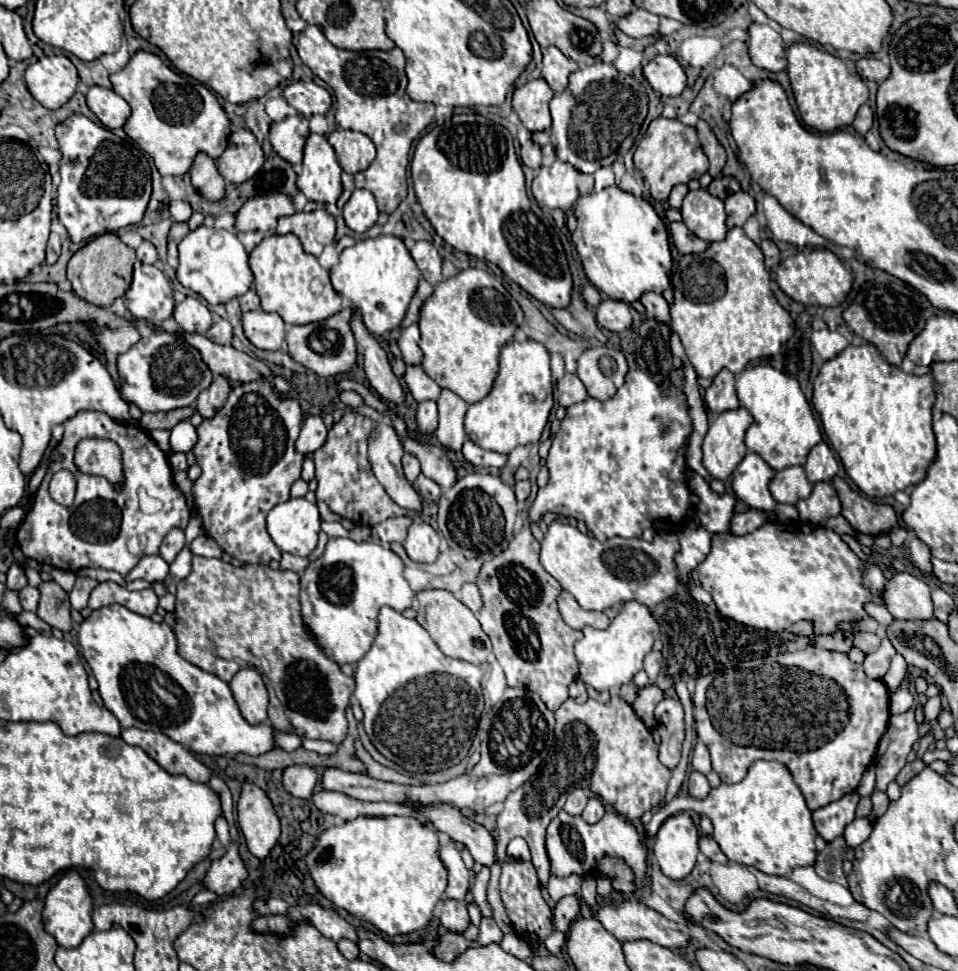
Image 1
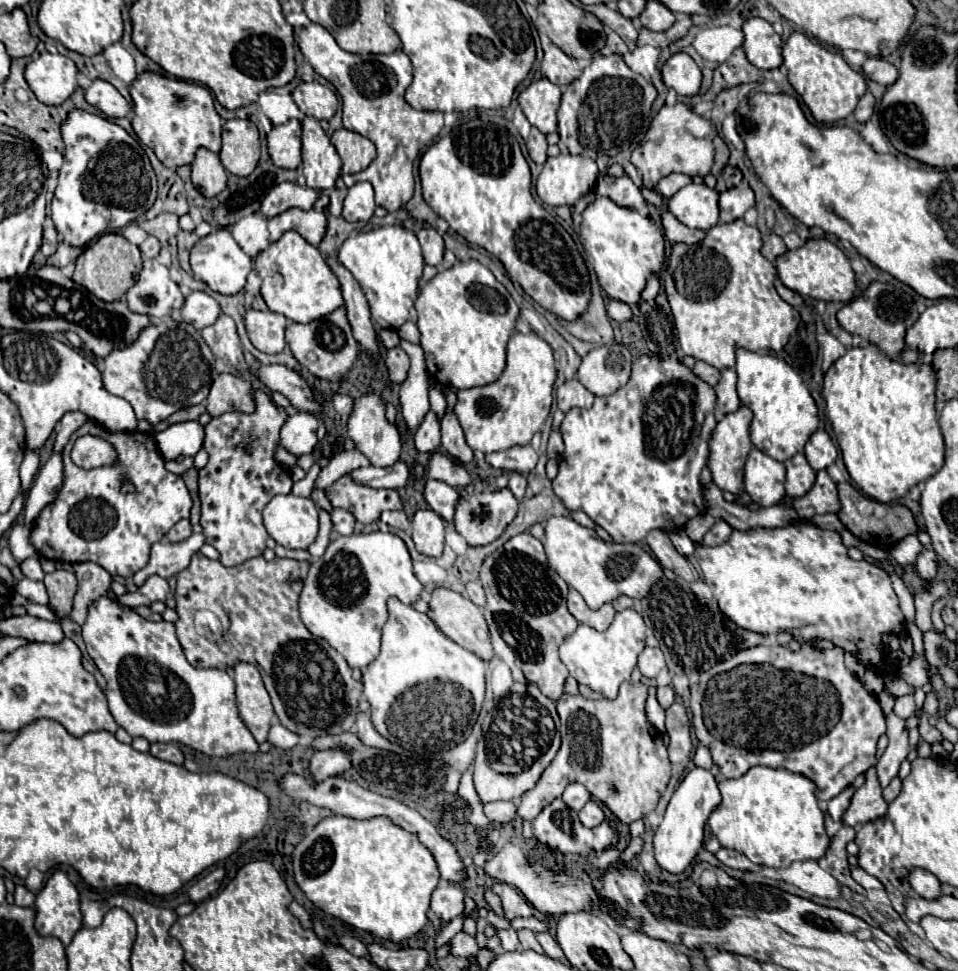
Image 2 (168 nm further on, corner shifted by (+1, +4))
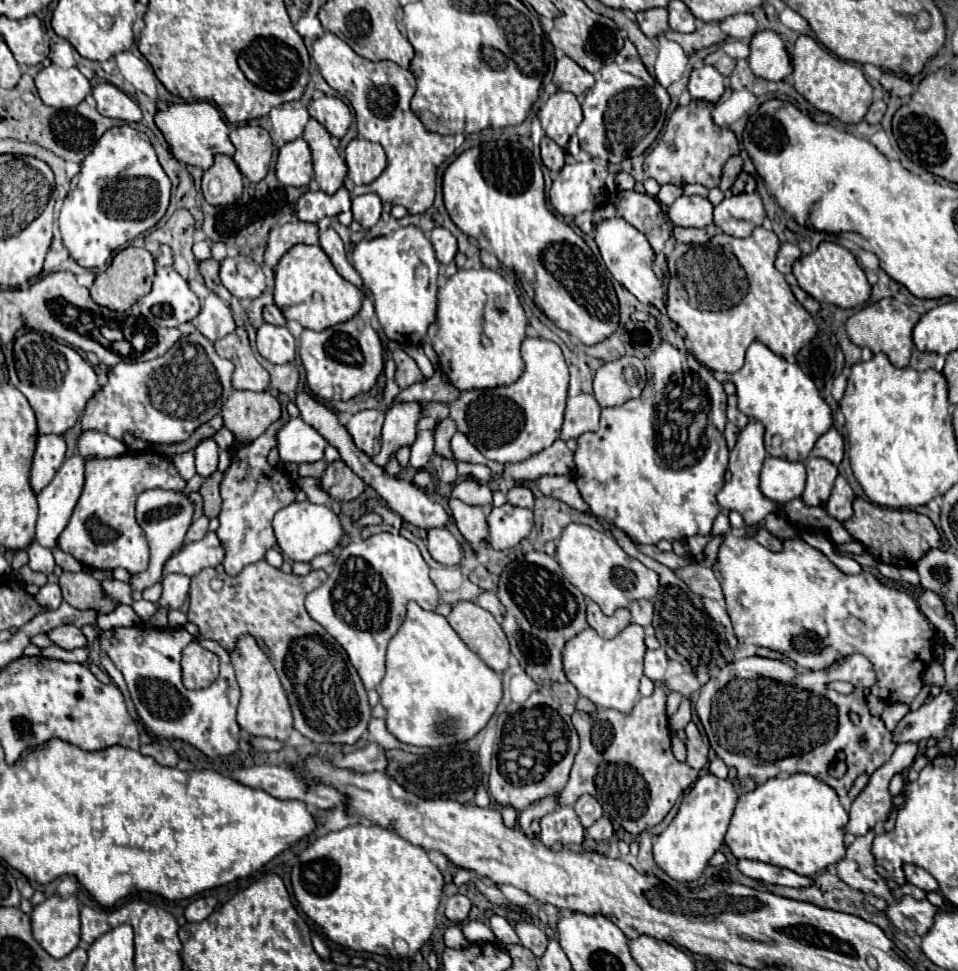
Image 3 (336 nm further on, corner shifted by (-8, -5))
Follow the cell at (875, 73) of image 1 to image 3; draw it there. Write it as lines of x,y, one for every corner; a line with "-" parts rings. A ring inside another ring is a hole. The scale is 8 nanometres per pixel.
882,73
880,77
880,85
894,97
900,97
900,99
908,99
912,95
912,85
910,81
894,75
894,73

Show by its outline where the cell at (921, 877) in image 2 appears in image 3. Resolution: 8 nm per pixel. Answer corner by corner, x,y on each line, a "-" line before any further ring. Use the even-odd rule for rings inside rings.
904,865
904,875
906,881
916,885
922,891
938,891
938,881
924,869
916,867
916,865

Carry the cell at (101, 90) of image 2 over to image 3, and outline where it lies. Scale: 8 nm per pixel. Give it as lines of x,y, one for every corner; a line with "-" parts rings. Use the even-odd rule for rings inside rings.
98,83
94,87
92,95
96,99
98,113
102,113
106,117
122,119
126,123
142,119
140,107
126,93
122,93
118,87
114,87
110,83

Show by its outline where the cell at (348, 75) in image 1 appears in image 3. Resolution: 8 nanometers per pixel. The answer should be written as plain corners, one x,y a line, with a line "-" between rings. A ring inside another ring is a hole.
326,33
314,41
312,59
320,67
326,83
350,101
356,115
358,137
380,143
388,157
388,165
382,175
366,187
356,187
354,193
364,195
372,191
386,203
406,207
408,215
424,213
434,201
436,169
454,153
456,147
452,135
442,137
438,133
430,133
410,109
410,99
416,91
416,81
410,69
392,61
368,61
356,55
352,47
334,33

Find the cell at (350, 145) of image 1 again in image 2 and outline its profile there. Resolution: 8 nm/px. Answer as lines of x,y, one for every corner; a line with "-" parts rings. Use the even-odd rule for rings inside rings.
339,128
331,136
333,146
337,148
341,160
343,160
343,174
355,174
365,170
373,158
375,158
375,146
371,140
367,140
361,134
355,134
351,130

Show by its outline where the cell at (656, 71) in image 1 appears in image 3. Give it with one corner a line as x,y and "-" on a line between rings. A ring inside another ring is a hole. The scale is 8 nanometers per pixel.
702,65
700,69
692,69
688,79
688,91
692,99
716,103
724,93
724,79
714,67

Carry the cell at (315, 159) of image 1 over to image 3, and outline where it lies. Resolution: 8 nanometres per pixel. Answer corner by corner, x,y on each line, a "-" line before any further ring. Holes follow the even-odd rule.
316,119
308,121
304,129
304,139
312,151
314,173
316,173
320,191
324,191
326,195
334,195
342,187
348,175
346,161
340,157
338,149
332,145
330,133

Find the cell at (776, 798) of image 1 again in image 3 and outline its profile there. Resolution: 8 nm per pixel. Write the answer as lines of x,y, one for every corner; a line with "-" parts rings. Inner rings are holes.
796,773
796,775
768,779
764,785
758,785
754,791
740,793
724,841
730,847
732,855
738,859
756,859
762,863
790,869
798,875
812,877
816,873
822,873
828,865
838,863
844,857
846,823
848,823
848,813
840,805
836,791
812,775

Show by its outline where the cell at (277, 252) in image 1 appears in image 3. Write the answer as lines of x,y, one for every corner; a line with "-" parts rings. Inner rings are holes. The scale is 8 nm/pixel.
294,245
274,269
274,303
286,319
294,319
306,329
322,331
354,317
362,305
362,293
336,273
322,247

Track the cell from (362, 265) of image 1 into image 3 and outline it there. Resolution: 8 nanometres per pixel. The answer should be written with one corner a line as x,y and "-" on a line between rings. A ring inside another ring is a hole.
410,225
398,229
398,233
362,239
354,247
352,265
372,293
376,315
386,337
400,345
418,345
436,319
436,281
440,265
426,235

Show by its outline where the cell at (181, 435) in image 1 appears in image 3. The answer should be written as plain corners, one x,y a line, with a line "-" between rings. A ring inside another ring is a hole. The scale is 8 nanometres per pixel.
214,439
200,441
194,449
194,459
196,459
196,471
202,477
208,477
210,473
216,471
218,465
218,445

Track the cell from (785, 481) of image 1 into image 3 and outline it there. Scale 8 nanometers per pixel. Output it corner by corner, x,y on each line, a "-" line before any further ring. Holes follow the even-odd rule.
808,457
804,465
806,465
808,477
800,499
810,507
822,507
830,497
838,469
830,461
818,459
818,457

